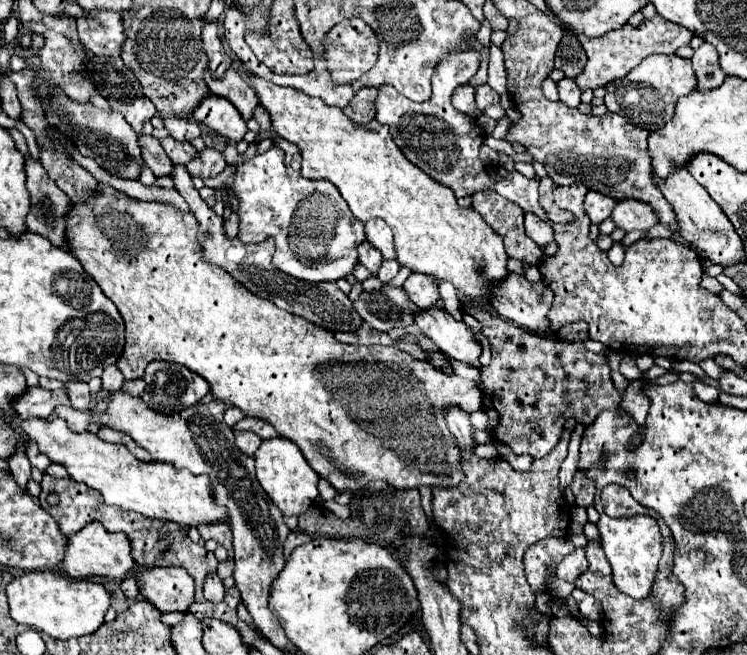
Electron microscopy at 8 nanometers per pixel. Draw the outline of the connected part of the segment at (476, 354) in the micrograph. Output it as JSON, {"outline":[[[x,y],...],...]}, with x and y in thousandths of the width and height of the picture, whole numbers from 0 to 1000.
{"outline":[[[580,466],[558,478],[556,496],[604,548],[622,557],[639,557],[644,545],[644,524],[633,515],[622,490],[609,490],[596,472]]]}

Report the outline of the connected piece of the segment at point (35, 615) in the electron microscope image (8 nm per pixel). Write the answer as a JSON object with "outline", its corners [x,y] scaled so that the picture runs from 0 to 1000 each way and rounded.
{"outline":[[[39,872],[28,881],[20,881],[7,896],[7,905],[12,915],[12,939],[20,951],[36,954],[74,976],[95,976],[127,966],[138,954],[138,942],[146,930],[146,905],[138,893],[87,881],[71,872]]]}

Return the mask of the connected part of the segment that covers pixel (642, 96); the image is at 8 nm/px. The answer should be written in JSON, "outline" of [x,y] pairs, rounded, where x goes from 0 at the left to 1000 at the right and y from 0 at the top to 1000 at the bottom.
{"outline":[[[869,84],[834,121],[813,127],[810,130],[813,145],[807,148],[807,154],[815,173],[826,173],[858,197],[880,200],[901,179],[906,151],[912,145],[925,142],[928,136],[930,118],[922,90],[912,90],[906,84]]]}

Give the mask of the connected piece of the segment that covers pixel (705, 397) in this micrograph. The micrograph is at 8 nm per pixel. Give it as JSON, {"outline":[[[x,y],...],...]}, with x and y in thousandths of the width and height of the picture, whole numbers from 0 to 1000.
{"outline":[[[930,582],[928,591],[930,591],[933,606],[936,606],[938,612],[944,612],[944,615],[957,615],[960,606],[963,606],[963,594],[957,594],[957,591],[952,591],[952,588],[941,585],[941,582]]]}

